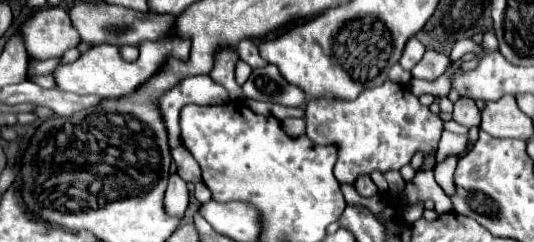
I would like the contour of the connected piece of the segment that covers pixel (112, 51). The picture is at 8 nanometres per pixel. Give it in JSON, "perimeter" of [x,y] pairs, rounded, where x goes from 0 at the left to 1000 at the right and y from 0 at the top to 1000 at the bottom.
{"perimeter":[[[301,157],[301,165],[290,165],[290,174],[272,165],[272,174],[260,182],[260,240],[253,256],[238,256],[238,248],[227,240],[223,190],[182,182],[170,207],[155,215],[148,231],[148,248],[140,248],[137,264],[107,281],[103,331],[107,331],[107,355],[114,372],[125,372],[125,380],[182,388],[182,397],[193,397],[193,405],[227,405],[227,397],[242,397],[253,372],[260,372],[275,331],[283,331],[301,289],[301,273],[316,240],[350,256],[354,207],[358,207],[358,174],[343,165],[343,157]]]}

